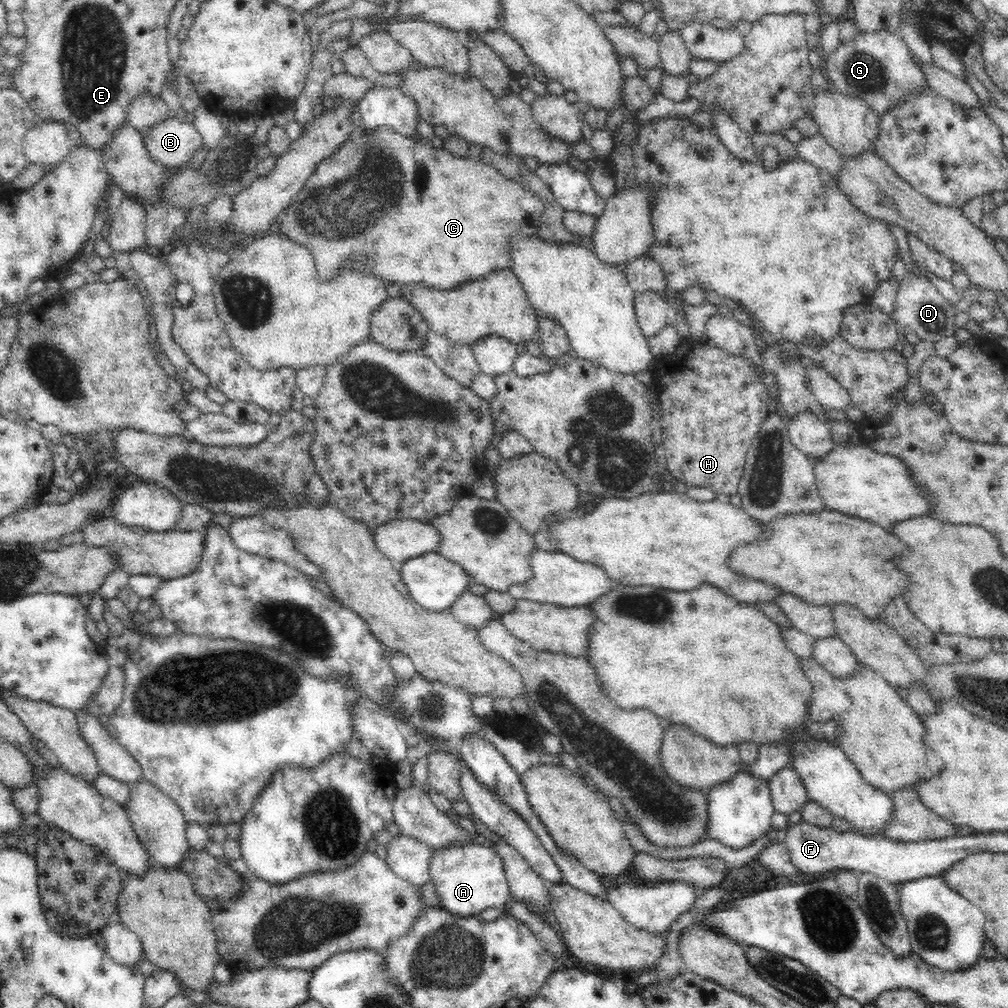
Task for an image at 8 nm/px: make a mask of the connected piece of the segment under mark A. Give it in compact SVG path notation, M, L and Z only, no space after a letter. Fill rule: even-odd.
M458 843L433 849L429 871L436 896L442 900L442 906L455 915L477 916L486 908L502 908L512 898L503 858L492 847L478 843Z

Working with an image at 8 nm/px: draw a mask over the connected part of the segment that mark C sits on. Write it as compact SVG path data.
M380 127L378 130L372 131L371 134L357 133L353 138L348 139L334 155L330 155L326 160L322 160L322 163L316 168L316 172L312 172L311 178L298 191L296 198L291 201L290 206L283 210L283 214L278 219L278 222L282 234L286 234L292 242L303 245L304 248L307 248L312 253L316 274L320 275L322 280L329 280L330 277L336 276L336 272L349 259L363 256L366 260L372 258L366 264L358 266L363 272L368 273L368 275L376 275L380 280L388 283L400 285L418 283L428 288L447 291L451 288L459 287L462 283L486 278L486 276L492 274L494 271L510 269L512 266L510 240L514 238L537 237L539 228L542 227L542 216L544 214L543 203L539 196L524 188L520 183L504 177L496 168L477 162L477 160L470 157L458 158L444 148L437 150L432 147L430 142L418 137L407 137L392 131L388 127Z

